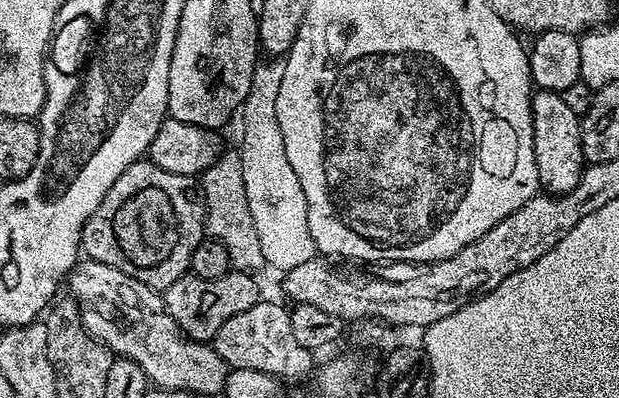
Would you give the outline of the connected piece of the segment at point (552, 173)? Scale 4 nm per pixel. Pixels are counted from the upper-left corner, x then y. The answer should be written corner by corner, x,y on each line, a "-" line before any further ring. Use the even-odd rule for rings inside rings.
536,91
531,98
533,114
533,154
535,155
535,175
537,184
544,193
563,196
577,182
585,167
581,150
580,117
569,110
565,98
557,92

